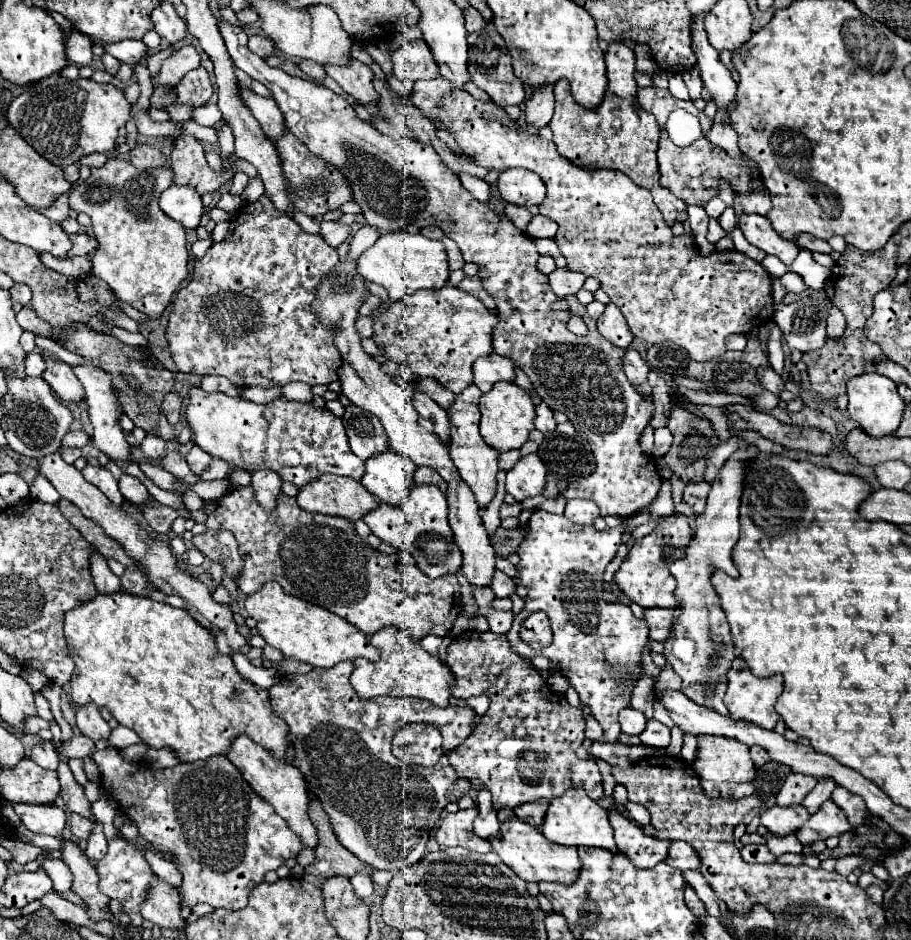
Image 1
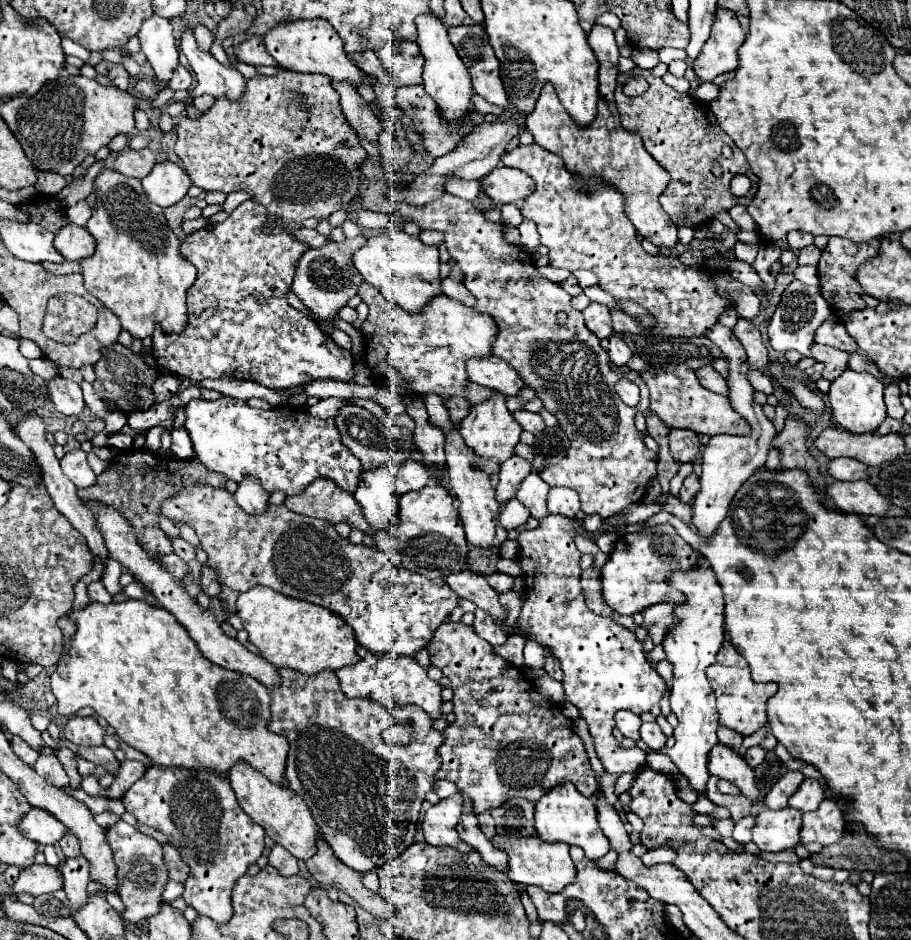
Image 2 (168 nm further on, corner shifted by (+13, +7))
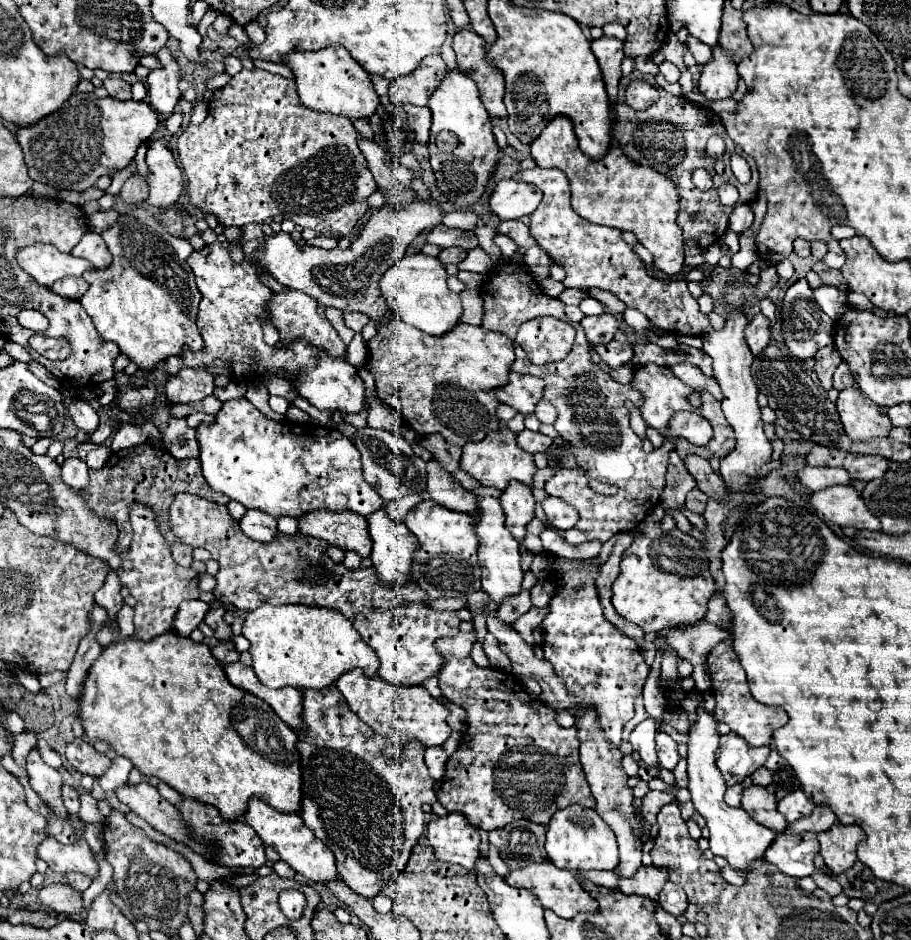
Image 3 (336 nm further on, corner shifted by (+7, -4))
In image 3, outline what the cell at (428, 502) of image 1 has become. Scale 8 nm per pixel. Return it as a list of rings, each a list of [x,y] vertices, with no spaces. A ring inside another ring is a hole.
[[[422,500],[406,516],[406,526],[418,538],[418,550],[414,558],[412,578],[430,598],[466,598],[478,592],[480,586],[480,564],[478,564],[478,536],[474,532],[476,520],[462,512],[442,508],[432,500]]]

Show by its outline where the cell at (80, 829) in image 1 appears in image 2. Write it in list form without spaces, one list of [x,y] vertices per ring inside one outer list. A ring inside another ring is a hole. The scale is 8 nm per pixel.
[[[70,829],[60,839],[60,847],[62,847],[64,857],[76,857],[76,855],[80,855],[80,841],[78,841],[78,837]]]

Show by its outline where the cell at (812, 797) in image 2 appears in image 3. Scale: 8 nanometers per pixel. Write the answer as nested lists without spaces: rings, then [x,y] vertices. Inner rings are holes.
[[[814,808],[814,812],[802,820],[796,820],[788,826],[790,834],[802,834],[802,832],[826,832],[836,824],[836,816],[834,812],[830,812],[830,808]]]

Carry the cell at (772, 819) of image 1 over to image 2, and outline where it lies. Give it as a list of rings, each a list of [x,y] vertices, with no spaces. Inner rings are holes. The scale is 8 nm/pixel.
[[[762,807],[756,815],[756,825],[752,829],[752,841],[762,851],[784,851],[794,849],[800,843],[800,821],[802,813],[798,809],[768,809]]]

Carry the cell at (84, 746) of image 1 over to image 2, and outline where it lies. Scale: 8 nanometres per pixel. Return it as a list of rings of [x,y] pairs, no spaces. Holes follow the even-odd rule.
[[[98,745],[98,747],[78,747],[78,755],[82,757],[82,759],[86,759],[86,761],[92,761],[94,765],[104,765],[106,769],[108,769],[108,773],[110,775],[116,775],[116,771],[118,771],[118,761],[116,761],[116,757],[114,757],[114,753],[108,749],[108,747],[104,747],[104,745]]]

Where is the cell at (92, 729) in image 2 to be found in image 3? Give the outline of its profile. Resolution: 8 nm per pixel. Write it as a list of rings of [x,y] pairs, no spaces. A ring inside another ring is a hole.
[[[76,738],[66,746],[66,758],[72,766],[72,770],[80,774],[88,774],[94,778],[104,776],[104,772],[110,768],[110,758],[100,754],[90,742]]]

